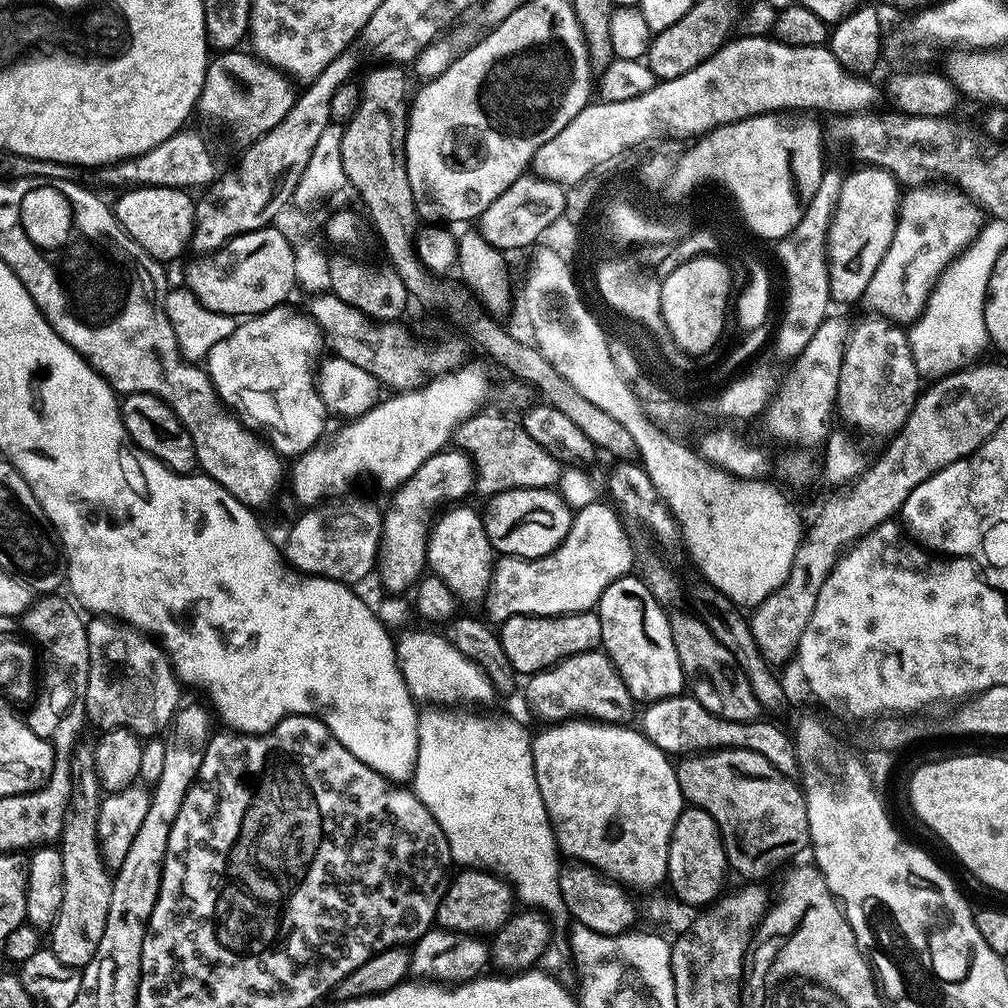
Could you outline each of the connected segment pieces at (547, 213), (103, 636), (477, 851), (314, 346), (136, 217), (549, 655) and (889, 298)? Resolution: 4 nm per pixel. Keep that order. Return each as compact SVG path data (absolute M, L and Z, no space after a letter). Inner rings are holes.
M525 174L516 179L509 190L500 192L498 198L484 210L476 222L477 231L486 242L503 252L524 248L532 243L535 245L536 240L563 217L565 196L563 185L534 174Z
M92 618L87 621L89 636L89 676L82 691L83 715L100 727L125 728L141 738L159 737L167 729L177 708L181 707L182 685L172 670L168 655L155 639L111 618Z
M452 708L421 711L419 718L418 758L410 788L422 806L434 814L434 822L442 826L453 861L472 870L491 872L508 881L515 899L524 903L521 905L543 913L552 925L553 933L567 933L570 917L560 885L562 853L556 847L554 830L550 826L542 794L538 794L530 732L508 716L479 716L476 712L455 712Z
M288 307L271 308L260 316L241 319L230 338L222 338L222 342L218 342L208 351L206 371L216 388L217 397L229 409L241 408L254 419L268 424L269 430L273 432L273 436L270 436L272 447L281 457L295 458L321 443L320 435L324 432L324 423L330 420L330 413L320 397L316 373L316 355L319 354L320 347L323 349L326 344L322 329L311 315L303 316Z
M136 186L133 192L124 192L114 200L116 221L130 234L142 250L161 262L176 260L192 243L192 227L196 225L196 205L193 197L183 188L150 188Z
M595 611L567 612L565 616L512 616L499 625L498 635L510 666L527 678L574 654L597 651L601 647L602 622Z
M928 182L923 186L912 186L907 189L900 197L900 206L898 209L898 215L896 218L896 229L894 230L894 238L890 242L890 250L886 250L886 258L882 258L882 262L878 262L878 270L874 270L874 278L870 278L870 286L866 286L864 295L862 297L862 304L865 304L869 308L869 313L879 314L885 320L891 320L901 326L911 325L917 318L924 312L924 308L928 304L928 296L932 292L932 287L936 284L937 280L940 279L942 273L948 269L949 264L953 264L954 261L960 257L960 255L967 250L972 243L976 240L976 236L980 233L981 228L986 223L986 212L980 204L972 199L971 196L959 187L955 188L943 188L940 184L930 184L934 182Z

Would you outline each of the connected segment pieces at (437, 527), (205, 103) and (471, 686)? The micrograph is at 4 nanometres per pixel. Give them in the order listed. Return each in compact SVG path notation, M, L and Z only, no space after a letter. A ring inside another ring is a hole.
M452 506L439 513L428 534L427 567L431 575L442 578L457 601L472 604L475 600L483 601L488 595L488 587L492 581L494 549L490 538L486 538L484 517L472 508Z
M224 50L209 59L198 112L210 123L221 124L232 132L240 146L247 146L262 139L290 114L290 106L294 106L298 95L297 89L292 87L293 81L285 73L251 51Z
M428 630L432 632L408 632L405 634L404 637L397 639L395 641L396 645L396 661L400 663L400 673L404 675L404 681L406 682L406 686L410 691L412 692L413 697L417 701L423 702L423 700L428 700L431 698L431 696L469 696L472 700L488 700L491 698L491 696L494 696L494 689L492 686L492 683L489 682L489 680L486 678L486 674L484 671L479 668L478 665L476 665L474 662L470 662L470 658L466 658L461 654L452 644L451 639L447 635L439 636L439 631L436 630Z

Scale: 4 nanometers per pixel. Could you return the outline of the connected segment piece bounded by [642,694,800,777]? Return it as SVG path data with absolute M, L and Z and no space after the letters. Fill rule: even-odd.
M690 694L671 696L665 700L654 700L647 705L644 712L642 731L654 746L669 754L703 754L722 748L745 748L754 750L754 754L762 754L770 766L774 766L783 776L795 777L800 770L796 757L796 745L793 737L788 736L776 723L768 718L734 721L715 716L702 702L698 702Z

